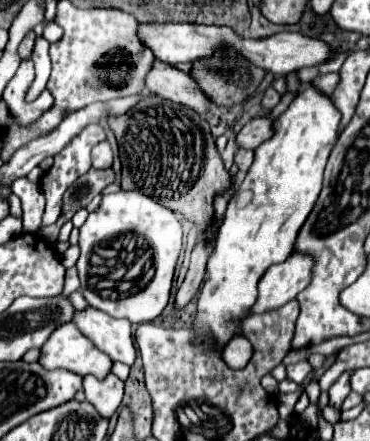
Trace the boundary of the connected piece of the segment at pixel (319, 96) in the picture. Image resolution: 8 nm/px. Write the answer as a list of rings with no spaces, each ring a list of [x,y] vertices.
[[[307,83],[305,87],[299,89],[299,93],[289,103],[285,113],[281,113],[275,119],[273,137],[263,141],[255,149],[255,161],[247,171],[245,181],[241,183],[241,187],[227,205],[223,223],[217,233],[215,251],[211,253],[207,263],[207,279],[197,297],[197,317],[193,329],[199,331],[201,335],[205,331],[213,331],[217,349],[221,349],[233,337],[233,333],[239,333],[239,321],[247,317],[251,305],[257,301],[257,281],[261,279],[261,275],[271,265],[283,263],[291,255],[295,237],[319,197],[323,171],[339,137],[339,123],[341,123],[341,115],[335,103],[331,101],[331,97],[321,89],[317,89],[313,83]]]

